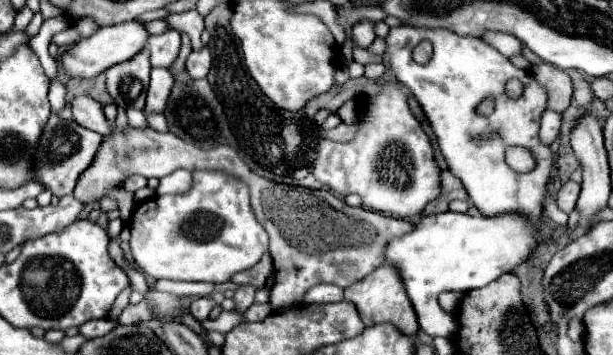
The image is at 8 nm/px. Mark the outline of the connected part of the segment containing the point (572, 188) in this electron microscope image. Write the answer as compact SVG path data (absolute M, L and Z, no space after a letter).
M566 181L562 185L562 189L558 191L558 207L564 211L564 213L572 213L574 211L574 205L576 205L576 199L578 199L578 193L580 193L580 185L574 183L574 181Z

